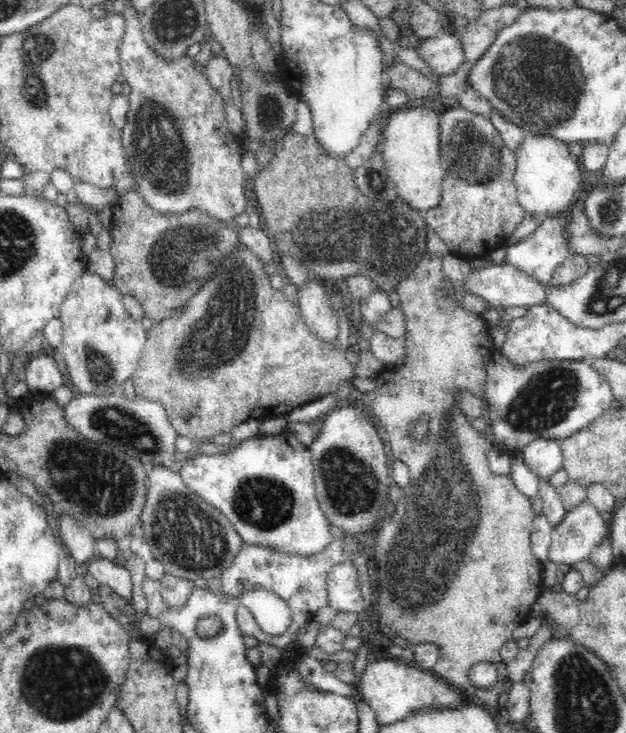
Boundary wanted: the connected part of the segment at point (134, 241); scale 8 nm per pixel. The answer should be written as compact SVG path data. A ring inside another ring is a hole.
M128 190L124 195L116 198L112 207L110 251L115 269L110 284L119 294L132 295L142 305L144 317L155 323L168 319L176 310L180 310L215 271L219 260L232 251L242 248L239 233L234 227L208 216L203 210L195 209L193 215L165 215L148 206L140 193L134 190Z

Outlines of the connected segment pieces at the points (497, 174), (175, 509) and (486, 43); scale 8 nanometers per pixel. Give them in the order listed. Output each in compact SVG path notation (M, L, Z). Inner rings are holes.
M455 103L440 115L439 129L440 162L448 176L444 180L440 204L426 211L428 229L434 231L446 243L452 255L468 259L488 257L492 251L505 246L508 234L516 230L525 216L524 207L520 207L518 203L518 191L514 180L516 153L504 145L498 129L488 117L472 113Z
M152 467L147 471L147 475L148 490L140 516L141 526L137 531L151 546L154 558L162 562L165 573L180 579L195 581L198 578L219 578L224 570L230 568L230 564L245 543L232 527L232 523L218 509L212 508L192 492L182 482L181 476L170 471L168 467Z
M502 5L482 11L469 21L466 28L458 30L466 61L470 64L478 62L494 42L498 32L512 24L520 13L517 5Z

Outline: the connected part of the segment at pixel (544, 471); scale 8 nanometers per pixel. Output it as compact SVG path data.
M536 439L521 452L522 461L540 476L549 479L563 468L562 439Z

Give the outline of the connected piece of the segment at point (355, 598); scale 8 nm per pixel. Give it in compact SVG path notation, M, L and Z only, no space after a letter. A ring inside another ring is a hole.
M348 560L332 565L327 574L328 602L339 612L364 613L365 600L358 582L358 569Z

